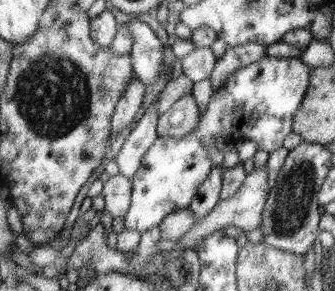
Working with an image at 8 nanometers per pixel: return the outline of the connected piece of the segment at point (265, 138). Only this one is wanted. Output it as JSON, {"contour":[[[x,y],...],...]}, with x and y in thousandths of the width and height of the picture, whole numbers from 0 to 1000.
{"contour":[[[794,189],[767,213],[696,247],[654,302],[636,309],[612,392],[591,409],[588,436],[570,450],[564,467],[540,478],[481,471],[445,509],[421,553],[421,574],[388,615],[394,632],[391,701],[367,749],[370,780],[418,797],[445,794],[481,770],[499,742],[510,742],[510,732],[531,732],[546,722],[546,711],[558,711],[579,691],[591,674],[588,649],[600,646],[636,581],[618,495],[642,502],[645,485],[725,488],[740,481],[761,488],[770,512],[785,512],[800,526],[845,509],[857,464],[875,454],[881,385],[899,368],[901,344],[922,313],[928,241],[931,234],[893,199]]]}

